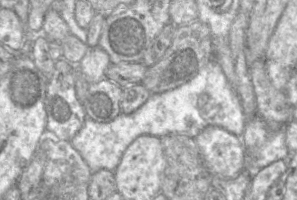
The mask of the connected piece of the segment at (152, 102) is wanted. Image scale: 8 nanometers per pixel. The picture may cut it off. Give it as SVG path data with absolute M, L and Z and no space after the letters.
M211 59L191 80L175 89L151 94L142 106L130 114L121 113L108 123L87 117L70 142L92 173L101 169L114 171L125 150L140 135L162 137L174 133L195 138L205 127L215 125L241 137L246 123L247 118L236 91L220 64Z

